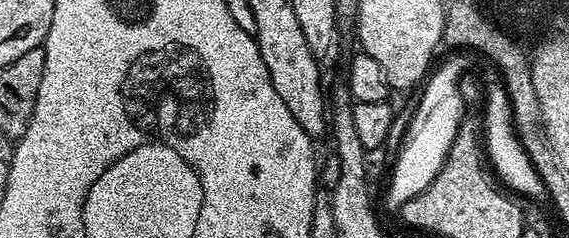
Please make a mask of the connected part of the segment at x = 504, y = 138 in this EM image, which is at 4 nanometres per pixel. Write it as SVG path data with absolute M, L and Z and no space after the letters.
M487 67L483 82L485 84L485 106L481 109L481 120L483 123L483 143L486 159L491 164L496 174L501 178L500 183L506 188L511 188L516 195L523 194L533 200L544 201L547 198L547 189L540 174L533 167L528 154L524 151L518 135L515 132L515 125L512 120L511 98L500 79L498 71L494 67Z

